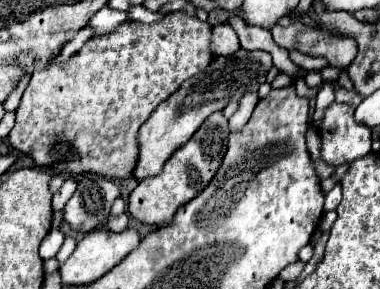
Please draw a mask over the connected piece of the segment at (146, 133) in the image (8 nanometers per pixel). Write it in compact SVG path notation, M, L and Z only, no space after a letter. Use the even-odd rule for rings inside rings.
M238 50L236 56L216 58L212 64L188 78L168 100L164 100L152 116L140 126L138 132L138 160L134 178L144 180L162 172L166 160L178 150L184 142L192 138L192 134L200 128L200 124L216 110L224 110L230 100L240 100L246 92L256 92L260 84L266 82L266 72L272 68L272 58L264 50Z

